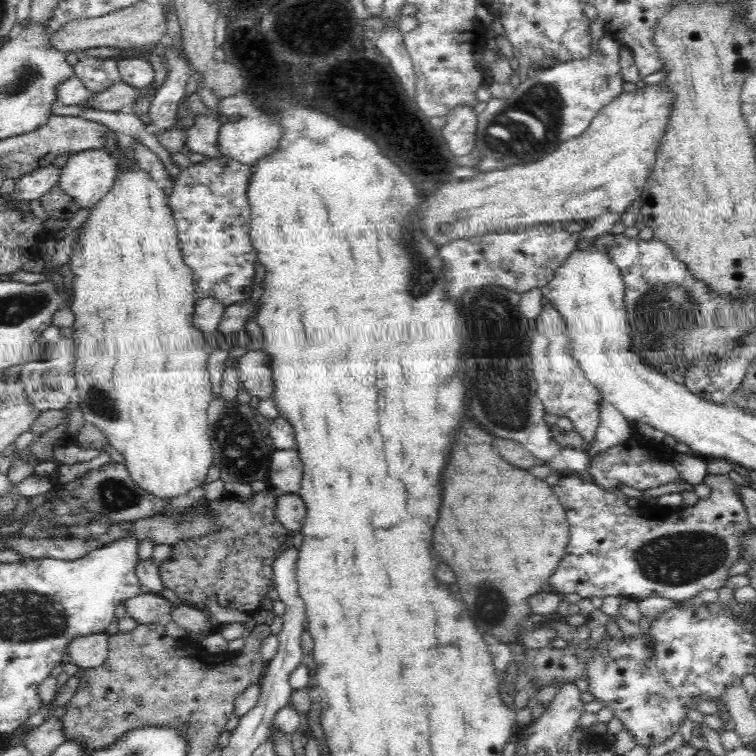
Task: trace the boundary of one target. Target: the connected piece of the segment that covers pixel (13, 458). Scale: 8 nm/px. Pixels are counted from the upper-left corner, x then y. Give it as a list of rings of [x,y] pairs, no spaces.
[[[24,432],[20,434],[14,440],[14,450],[9,458],[9,468],[7,473],[8,479],[12,483],[16,484],[22,482],[24,478],[32,476],[34,473],[34,467],[38,461],[32,459],[32,451],[28,451],[28,448],[33,444],[34,436],[30,432]]]

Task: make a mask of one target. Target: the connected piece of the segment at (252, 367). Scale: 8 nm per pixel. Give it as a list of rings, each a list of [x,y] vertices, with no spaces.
[[[262,349],[250,350],[245,356],[238,356],[238,374],[240,385],[244,385],[252,397],[260,397],[261,399],[270,399],[274,392],[274,385],[272,381],[271,368],[267,367],[268,359]]]

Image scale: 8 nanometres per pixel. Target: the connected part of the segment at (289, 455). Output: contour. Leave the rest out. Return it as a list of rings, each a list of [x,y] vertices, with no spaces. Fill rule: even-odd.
[[[296,448],[274,449],[267,473],[268,486],[286,494],[296,494],[302,479],[303,462]]]

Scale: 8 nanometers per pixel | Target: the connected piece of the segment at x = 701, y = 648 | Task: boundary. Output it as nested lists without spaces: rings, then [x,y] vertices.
[[[716,604],[716,606],[710,606],[708,610],[698,610],[698,608],[674,608],[674,610],[670,610],[670,612],[666,612],[662,618],[658,618],[654,624],[652,624],[652,638],[654,638],[654,658],[650,658],[648,656],[648,650],[646,650],[646,646],[644,646],[644,642],[642,640],[628,640],[626,644],[616,644],[616,642],[604,642],[604,644],[608,644],[608,650],[604,650],[604,658],[600,658],[598,662],[594,662],[594,664],[586,664],[586,672],[587,666],[590,665],[590,686],[592,686],[592,694],[594,696],[600,696],[598,700],[604,700],[608,706],[612,706],[612,708],[616,708],[616,716],[620,718],[620,720],[624,720],[624,726],[636,736],[636,742],[638,742],[637,746],[657,746],[662,744],[668,737],[670,737],[676,730],[678,730],[678,722],[680,722],[680,718],[684,716],[684,710],[682,710],[682,704],[690,704],[690,700],[688,700],[688,696],[690,696],[690,692],[692,694],[700,694],[704,700],[708,700],[708,698],[714,698],[714,696],[720,696],[722,692],[726,692],[726,688],[728,686],[732,686],[732,684],[736,682],[732,682],[732,680],[740,680],[740,676],[744,674],[744,672],[752,672],[752,668],[754,668],[754,656],[750,656],[752,652],[754,652],[754,638],[752,638],[752,634],[750,634],[750,624],[744,624],[744,626],[740,626],[740,624],[734,624],[728,616],[726,616],[726,612],[730,612],[726,606],[720,606],[720,604]]]

